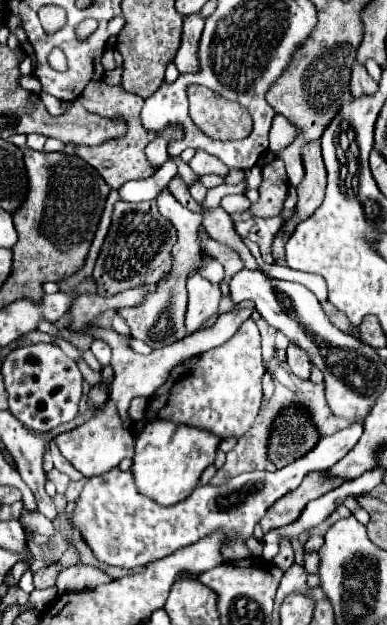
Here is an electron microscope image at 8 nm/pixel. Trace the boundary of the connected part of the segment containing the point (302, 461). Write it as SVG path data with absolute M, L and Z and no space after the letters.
M363 422L351 424L349 428L339 430L331 436L323 436L311 452L281 470L245 472L221 486L197 486L191 496L187 496L187 500L181 500L173 506L161 506L153 502L149 496L137 490L131 472L113 468L107 474L89 478L77 500L73 526L85 536L91 550L101 562L121 568L147 566L149 562L161 560L213 532L221 532L221 546L233 542L235 538L245 542L253 538L255 524L263 518L265 510L271 504L275 504L287 492L295 490L309 472L327 470L337 464L349 450L353 450L361 434Z

